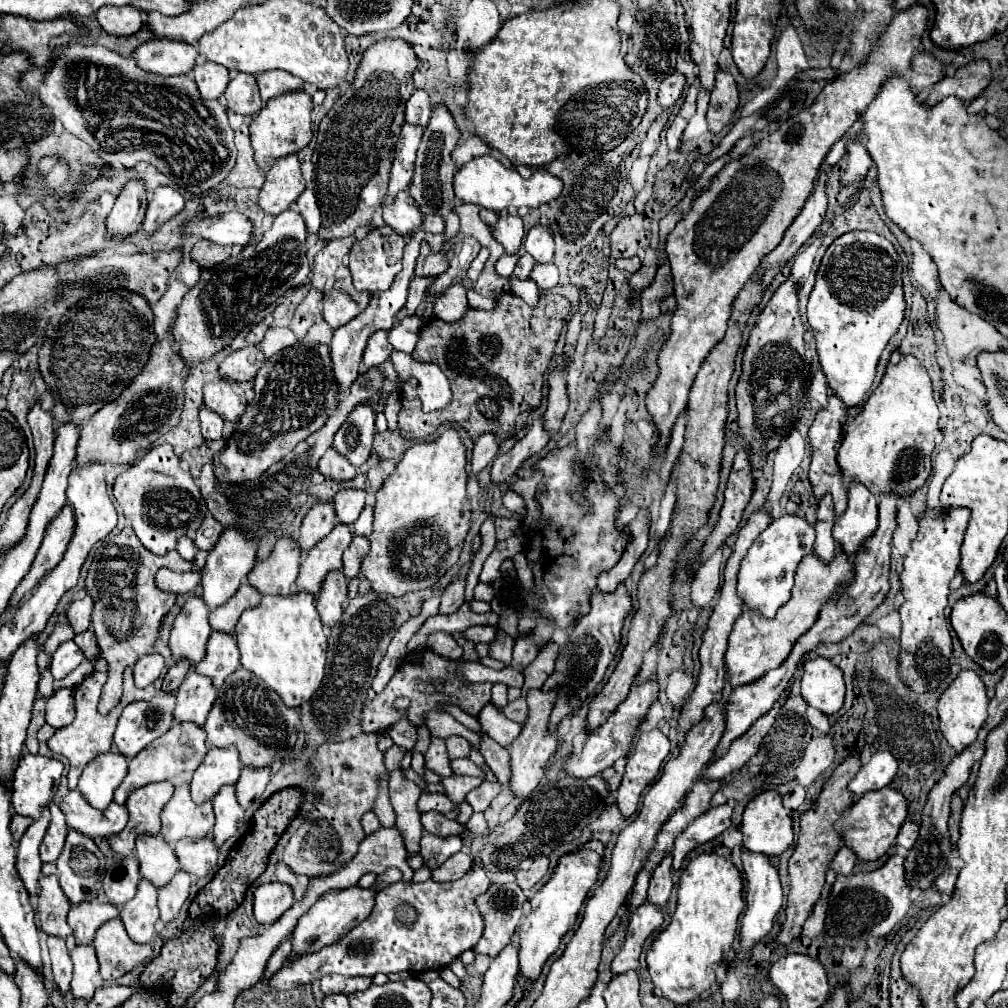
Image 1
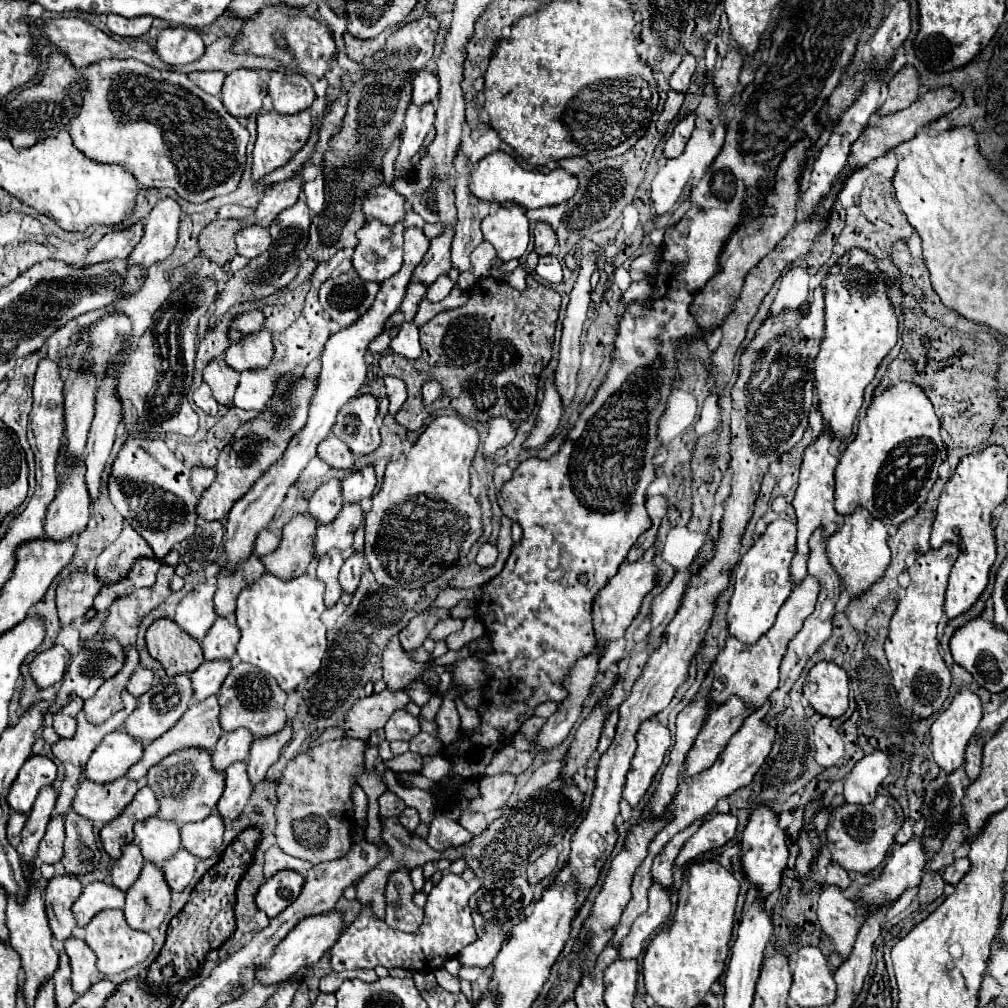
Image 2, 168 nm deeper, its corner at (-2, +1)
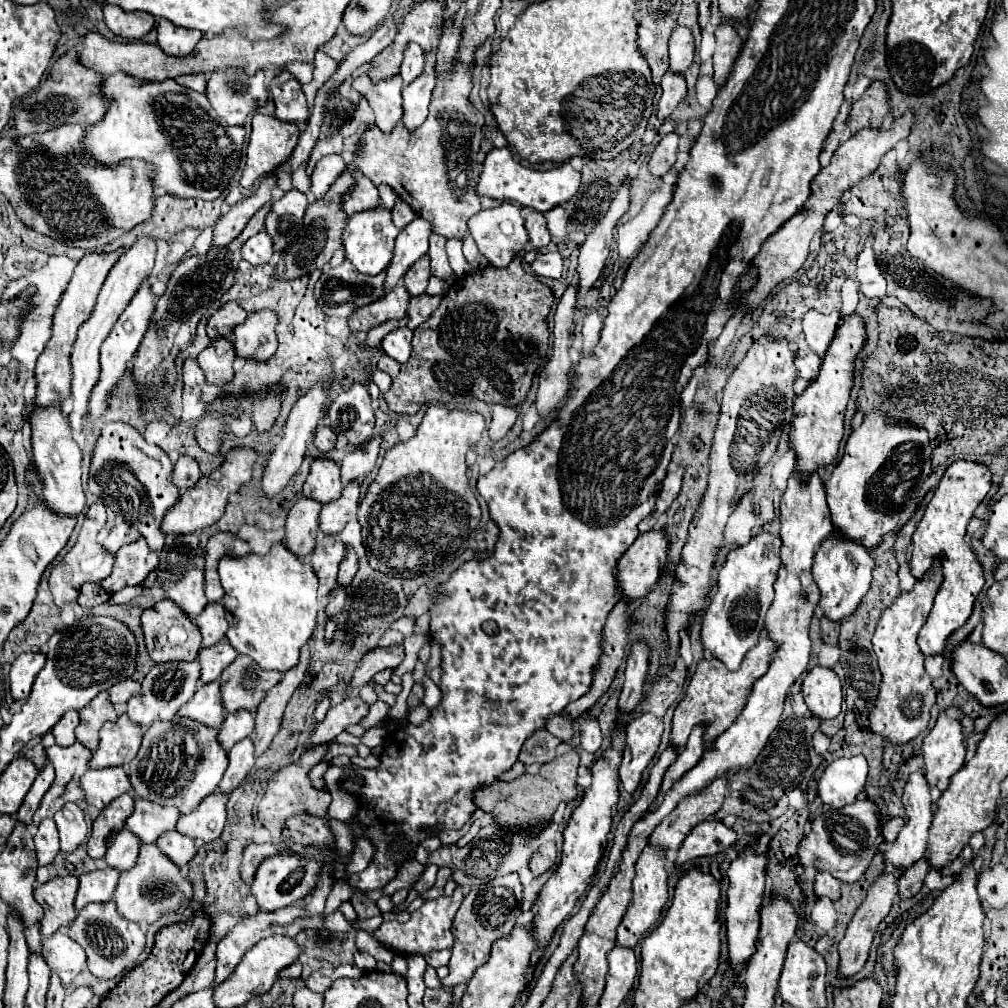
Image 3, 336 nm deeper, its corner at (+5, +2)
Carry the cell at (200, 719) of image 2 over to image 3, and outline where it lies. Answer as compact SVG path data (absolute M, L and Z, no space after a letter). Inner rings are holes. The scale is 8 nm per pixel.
M220 680L200 684L192 700L180 708L178 716L188 716L210 728L220 728L226 716L222 706L222 696L220 696Z

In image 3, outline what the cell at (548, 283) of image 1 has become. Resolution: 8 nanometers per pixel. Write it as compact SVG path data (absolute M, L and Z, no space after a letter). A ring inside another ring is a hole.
M540 252L532 262L532 270L540 276L560 278L562 276L562 256L558 252Z

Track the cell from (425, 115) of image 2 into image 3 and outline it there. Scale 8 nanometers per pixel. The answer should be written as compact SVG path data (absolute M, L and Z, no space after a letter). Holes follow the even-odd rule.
M426 62L422 74L402 88L404 98L404 124L406 128L418 128L428 116L428 104L432 98L432 90L436 84L436 68L434 62Z

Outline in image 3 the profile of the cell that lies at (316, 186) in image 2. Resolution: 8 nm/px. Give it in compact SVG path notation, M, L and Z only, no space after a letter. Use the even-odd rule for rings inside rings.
M332 154L332 156L324 156L312 174L312 194L316 198L322 198L326 194L326 190L334 184L334 180L346 170L346 162L340 154Z

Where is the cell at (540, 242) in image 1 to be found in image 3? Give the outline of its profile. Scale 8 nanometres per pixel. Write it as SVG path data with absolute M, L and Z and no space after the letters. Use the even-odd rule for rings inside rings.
M532 210L526 218L526 230L530 234L530 242L534 244L534 248L546 248L550 242L550 232L546 228L546 218L542 212Z

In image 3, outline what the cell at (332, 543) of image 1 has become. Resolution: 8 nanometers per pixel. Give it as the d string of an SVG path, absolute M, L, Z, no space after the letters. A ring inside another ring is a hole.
M350 482L348 486L344 486L342 496L338 500L322 506L320 528L324 534L340 534L344 530L346 522L356 520L358 496L360 496L358 482Z

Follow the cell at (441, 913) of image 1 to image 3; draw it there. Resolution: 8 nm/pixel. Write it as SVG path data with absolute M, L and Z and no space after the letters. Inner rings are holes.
M456 888L456 892L452 896L440 896L436 900L426 900L424 906L420 910L416 910L406 924L384 922L382 928L378 928L374 932L374 938L382 946L396 950L396 952L406 952L408 956L426 954L426 952L442 950L442 948L452 948L454 936L452 936L450 928L452 928L452 920L454 920L454 914L458 912L460 904L462 904L462 892L460 892L460 888Z

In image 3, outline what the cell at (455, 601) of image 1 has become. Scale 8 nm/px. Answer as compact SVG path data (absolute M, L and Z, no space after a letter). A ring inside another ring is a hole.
M390 646L390 648L372 648L368 650L362 660L358 662L354 674L352 674L352 680L348 682L346 686L346 696L352 694L352 690L356 688L362 688L366 686L372 676L380 670L386 670L386 668L396 668L404 658L404 652L402 652L402 646Z

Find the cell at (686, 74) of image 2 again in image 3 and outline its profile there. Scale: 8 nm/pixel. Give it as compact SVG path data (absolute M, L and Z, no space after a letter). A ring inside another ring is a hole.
M674 24L668 46L670 46L670 70L684 72L694 58L694 36L690 28Z

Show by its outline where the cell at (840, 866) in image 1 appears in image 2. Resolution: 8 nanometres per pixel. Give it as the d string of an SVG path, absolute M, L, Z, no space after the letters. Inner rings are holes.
M829 863L827 867L827 875L825 875L825 881L831 883L831 885L837 885L841 889L847 889L851 879L849 879L849 873L845 869L841 869L837 863Z

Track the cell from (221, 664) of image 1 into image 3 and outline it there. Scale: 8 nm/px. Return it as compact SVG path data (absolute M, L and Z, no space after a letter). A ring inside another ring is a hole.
M208 602L202 614L196 618L202 632L202 648L214 646L226 638L228 622L224 618L224 606L220 602Z

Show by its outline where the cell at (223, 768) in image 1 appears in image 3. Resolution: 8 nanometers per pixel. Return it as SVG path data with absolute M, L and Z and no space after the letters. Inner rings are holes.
M240 710L236 714L226 716L226 720L224 720L222 728L220 728L218 740L226 750L230 750L236 742L250 736L252 732L254 732L254 714Z

